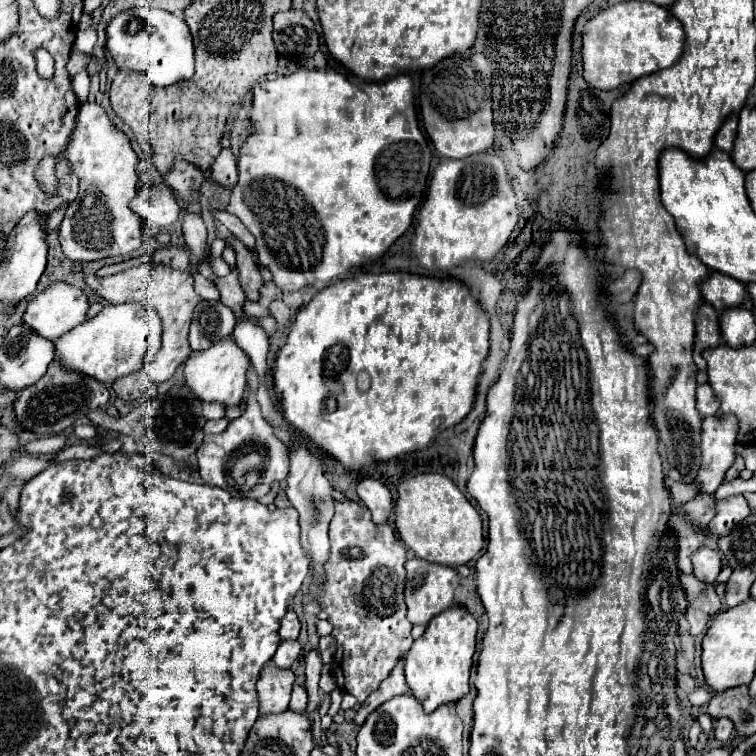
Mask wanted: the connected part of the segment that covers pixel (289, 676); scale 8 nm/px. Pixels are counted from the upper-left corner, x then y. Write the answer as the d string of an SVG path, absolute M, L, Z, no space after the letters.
M267 664L257 682L259 694L259 714L279 714L285 712L291 698L295 676L291 670L279 670L273 664Z

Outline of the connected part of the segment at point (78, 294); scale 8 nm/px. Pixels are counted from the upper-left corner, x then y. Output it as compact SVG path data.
M57 282L29 300L23 312L23 324L53 342L85 322L87 310L89 302L79 288Z

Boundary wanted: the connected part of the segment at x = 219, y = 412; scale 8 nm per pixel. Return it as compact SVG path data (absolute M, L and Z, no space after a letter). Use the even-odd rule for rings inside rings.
M205 404L205 406L203 406L203 416L205 416L207 420L223 418L223 414L225 414L225 406L221 406L221 404Z

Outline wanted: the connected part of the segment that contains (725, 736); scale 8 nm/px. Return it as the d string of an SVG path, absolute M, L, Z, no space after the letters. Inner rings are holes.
M721 718L721 720L717 720L717 722L715 722L713 734L715 734L715 738L717 738L717 740L727 742L727 740L731 738L731 734L733 734L733 724L731 724L727 718Z

